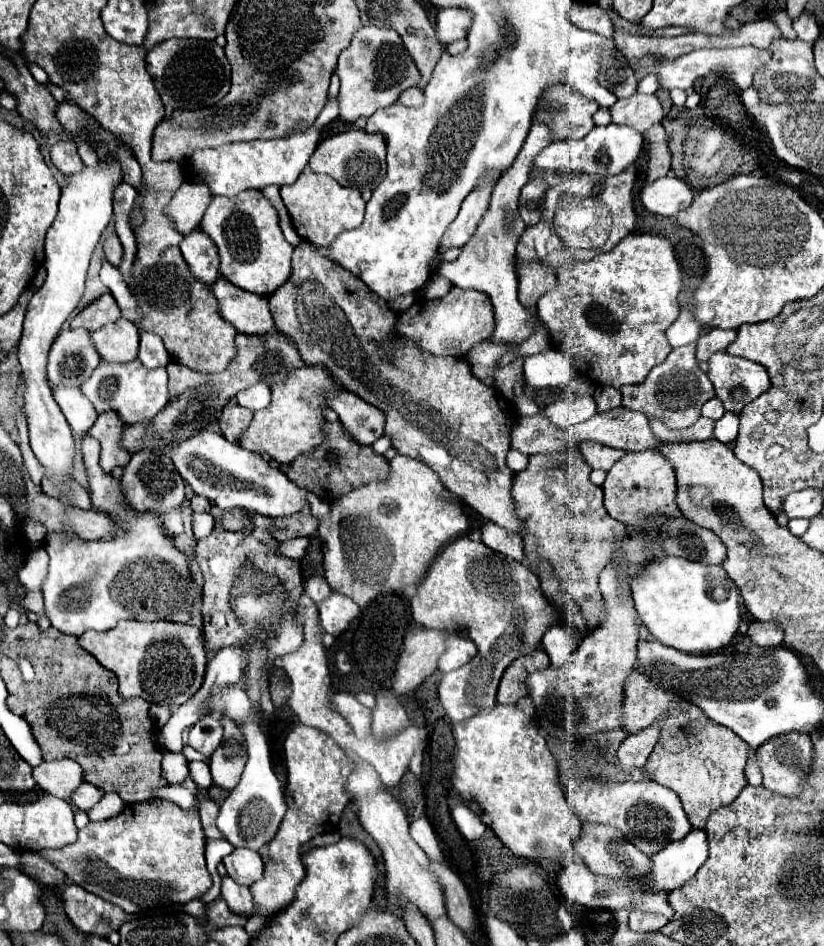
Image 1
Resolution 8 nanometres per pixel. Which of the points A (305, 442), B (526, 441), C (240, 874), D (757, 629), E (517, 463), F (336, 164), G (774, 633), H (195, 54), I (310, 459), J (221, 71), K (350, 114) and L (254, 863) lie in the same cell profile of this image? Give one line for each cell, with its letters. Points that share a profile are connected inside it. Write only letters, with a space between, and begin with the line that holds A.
A
B
C L
D G
E
F
H J
I
K

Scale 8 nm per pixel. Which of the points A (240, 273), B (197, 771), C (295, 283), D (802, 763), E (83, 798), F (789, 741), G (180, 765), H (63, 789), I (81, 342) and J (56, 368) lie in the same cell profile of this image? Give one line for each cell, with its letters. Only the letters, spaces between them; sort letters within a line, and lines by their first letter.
A
B
C
D F
E
G
H
I J

